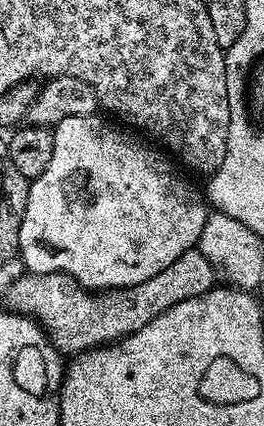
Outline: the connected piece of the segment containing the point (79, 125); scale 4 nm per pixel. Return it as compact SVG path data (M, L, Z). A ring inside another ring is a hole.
M101 115L85 116L84 118L64 118L64 122L54 125L54 149L52 158L48 162L48 170L40 174L36 179L29 181L28 206L24 210L24 218L20 222L20 238L18 239L18 256L25 271L31 272L65 272L66 275L77 280L87 290L113 290L116 288L131 288L140 282L148 282L148 278L156 278L160 270L168 270L180 254L191 251L197 245L200 238L200 230L204 230L204 222L208 215L208 201L201 187L197 188L189 175L181 176L174 169L175 161L165 151L151 146L149 143L141 144L137 135L123 130L117 123Z

